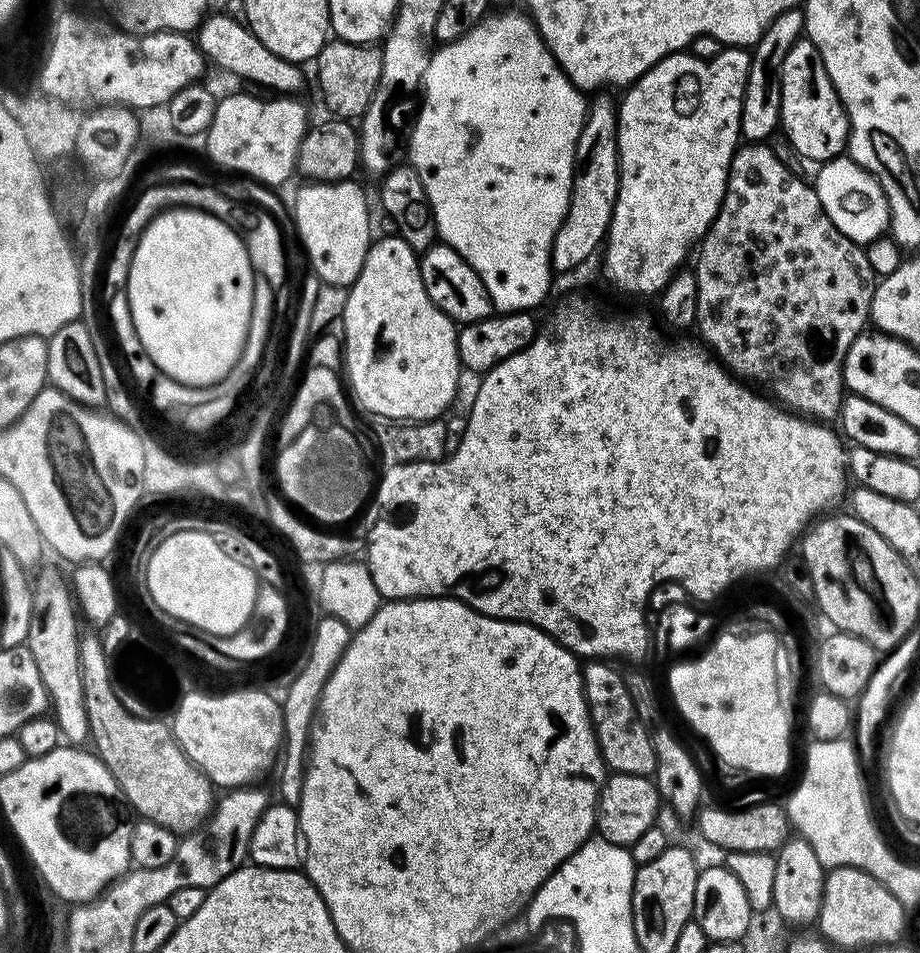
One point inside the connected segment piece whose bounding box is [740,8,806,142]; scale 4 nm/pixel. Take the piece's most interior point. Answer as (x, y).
(761, 111)

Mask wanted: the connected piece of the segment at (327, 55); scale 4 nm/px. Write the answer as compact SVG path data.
M339 38L329 39L314 61L316 80L331 115L349 122L364 115L374 98L374 90L382 74L383 51L370 44L351 44Z

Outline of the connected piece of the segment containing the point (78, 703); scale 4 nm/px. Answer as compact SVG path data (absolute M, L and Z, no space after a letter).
M40 576L34 580L34 591L32 594L32 607L30 609L30 620L32 625L28 628L28 640L26 646L34 658L34 666L38 666L38 674L46 686L50 697L50 708L54 713L55 722L59 728L59 735L65 741L73 745L83 745L89 739L88 711L84 705L84 687L82 686L82 672L80 670L80 641L81 637L76 636L77 609L74 607L74 596L62 581L56 576Z

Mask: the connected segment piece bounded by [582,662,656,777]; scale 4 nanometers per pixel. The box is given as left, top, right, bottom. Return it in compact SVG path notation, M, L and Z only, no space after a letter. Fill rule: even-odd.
M592 662L583 669L584 694L588 697L588 713L592 715L592 729L596 732L596 741L600 744L600 754L604 758L605 765L613 773L625 772L626 774L638 774L651 777L656 771L655 750L649 729L645 727L636 716L634 702L628 693L625 677L620 677L612 668L607 668L607 663ZM614 716L618 716L618 724L610 730L610 722Z

